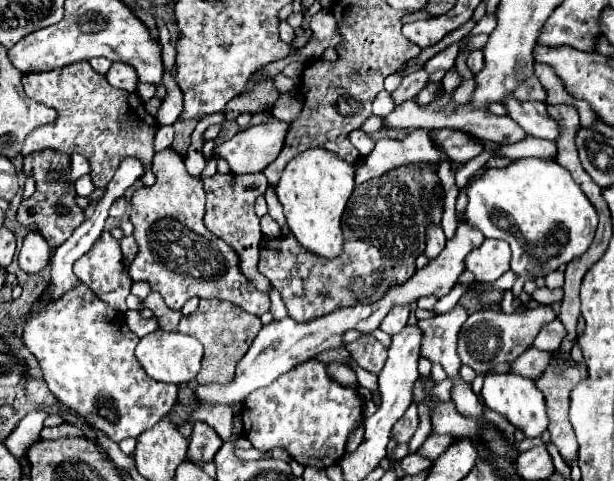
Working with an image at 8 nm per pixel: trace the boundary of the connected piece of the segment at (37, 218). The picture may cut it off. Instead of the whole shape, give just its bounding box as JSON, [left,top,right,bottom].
[17,151,83,247]

